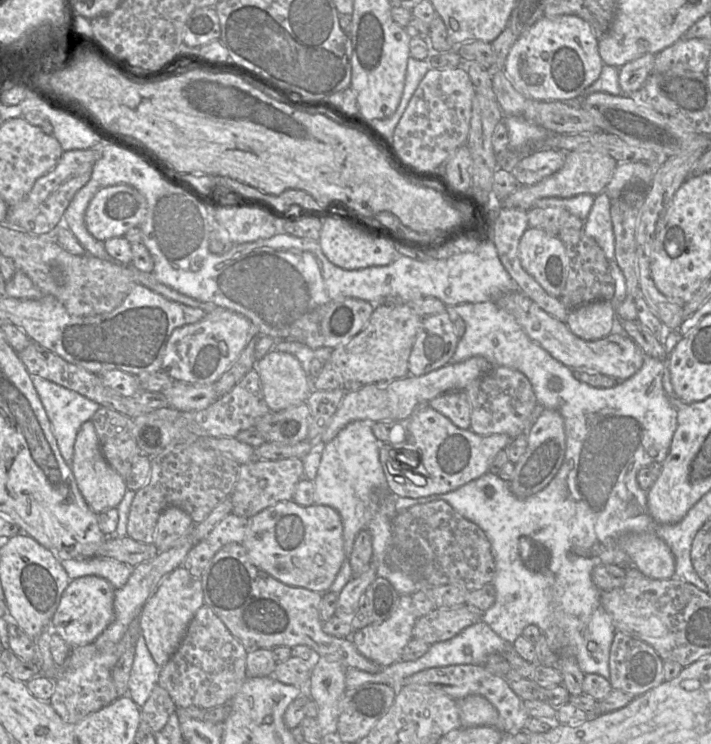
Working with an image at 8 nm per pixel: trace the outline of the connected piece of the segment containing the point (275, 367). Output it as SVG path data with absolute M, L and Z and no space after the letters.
M270 351L256 362L255 368L270 411L306 403L313 390L310 376L290 353Z

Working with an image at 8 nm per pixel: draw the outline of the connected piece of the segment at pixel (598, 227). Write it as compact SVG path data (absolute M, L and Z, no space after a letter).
M603 191L594 196L591 210L584 221L584 233L595 240L608 260L614 260L614 234L611 222L611 200Z

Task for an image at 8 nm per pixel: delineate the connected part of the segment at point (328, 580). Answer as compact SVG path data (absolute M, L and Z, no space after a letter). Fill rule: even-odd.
M281 501L248 518L245 538L241 543L252 563L288 586L302 587L324 594L333 584L343 562L343 523L340 514L325 505L301 506L291 501Z

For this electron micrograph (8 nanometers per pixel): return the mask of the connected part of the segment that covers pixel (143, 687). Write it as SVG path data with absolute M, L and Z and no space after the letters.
M140 636L128 681L128 695L140 708L158 684L159 674L160 667L154 661L144 637Z

